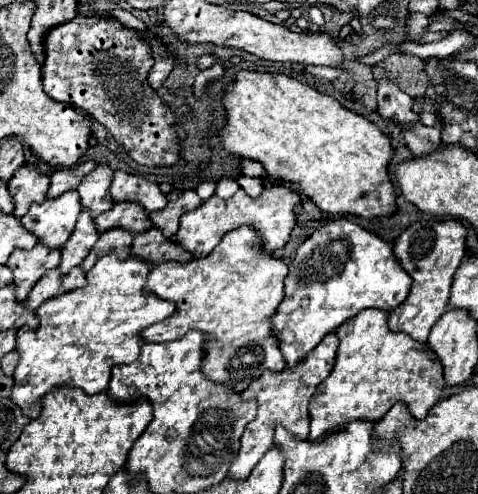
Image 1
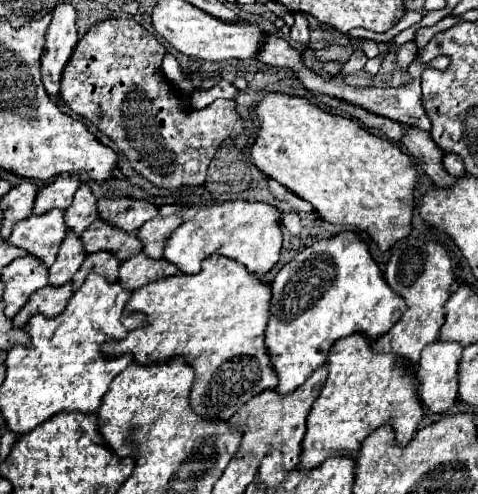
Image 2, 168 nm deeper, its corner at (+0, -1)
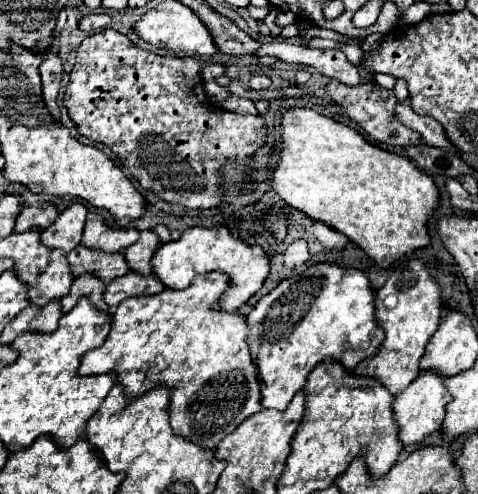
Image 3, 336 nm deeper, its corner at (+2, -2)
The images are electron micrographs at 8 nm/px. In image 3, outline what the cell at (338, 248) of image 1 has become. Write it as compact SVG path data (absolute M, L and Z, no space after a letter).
M316 264L302 276L280 282L250 310L246 324L250 326L248 346L258 368L262 406L270 410L286 410L316 364L330 358L346 370L354 370L384 340L384 330L376 324L368 276L338 264Z

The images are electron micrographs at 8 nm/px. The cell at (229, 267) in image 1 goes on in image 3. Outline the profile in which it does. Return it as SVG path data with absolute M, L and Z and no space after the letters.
M210 272L194 278L192 284L184 290L162 290L156 296L126 298L110 316L110 334L106 342L102 344L102 348L96 348L82 358L78 374L96 376L114 372L118 384L122 384L124 394L130 400L140 398L142 394L158 386L166 386L170 390L168 410L174 434L194 442L204 450L216 450L218 442L222 442L226 434L232 434L246 418L262 410L258 372L252 364L246 344L246 318L238 312L228 314L210 308L214 302L218 302L226 288L226 274Z

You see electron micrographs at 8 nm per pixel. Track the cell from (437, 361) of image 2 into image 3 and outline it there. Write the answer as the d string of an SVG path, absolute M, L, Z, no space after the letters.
M420 372L418 378L400 394L394 398L392 402L392 410L394 410L394 422L398 426L398 438L404 446L408 444L420 444L426 436L430 436L432 432L442 428L442 420L444 420L444 410L446 404L450 402L450 394L446 392L444 386L444 378L434 374L434 372Z

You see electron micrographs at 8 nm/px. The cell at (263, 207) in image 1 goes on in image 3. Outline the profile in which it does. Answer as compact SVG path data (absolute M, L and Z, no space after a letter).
M190 228L186 230L180 240L162 244L154 258L152 258L152 274L172 290L186 288L196 274L208 274L212 270L220 270L228 274L230 288L228 288L217 304L212 308L226 310L226 312L238 312L242 304L246 304L264 284L268 270L270 270L270 258L268 256L256 256L252 248L242 242L240 238L234 240L234 236L228 232L228 228Z

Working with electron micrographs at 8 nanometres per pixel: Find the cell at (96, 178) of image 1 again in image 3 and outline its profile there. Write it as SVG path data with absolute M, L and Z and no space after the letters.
M74 202L70 208L66 208L60 214L60 218L52 226L48 226L42 232L42 244L48 246L50 250L58 248L62 250L62 254L68 254L70 250L74 250L74 246L80 244L86 214L88 214L86 206Z

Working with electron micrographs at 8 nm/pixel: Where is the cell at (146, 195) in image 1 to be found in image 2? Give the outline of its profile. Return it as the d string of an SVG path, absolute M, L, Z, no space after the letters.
M102 197L98 199L98 211L102 219L128 233L138 231L146 221L158 215L158 207L154 203L132 197Z

